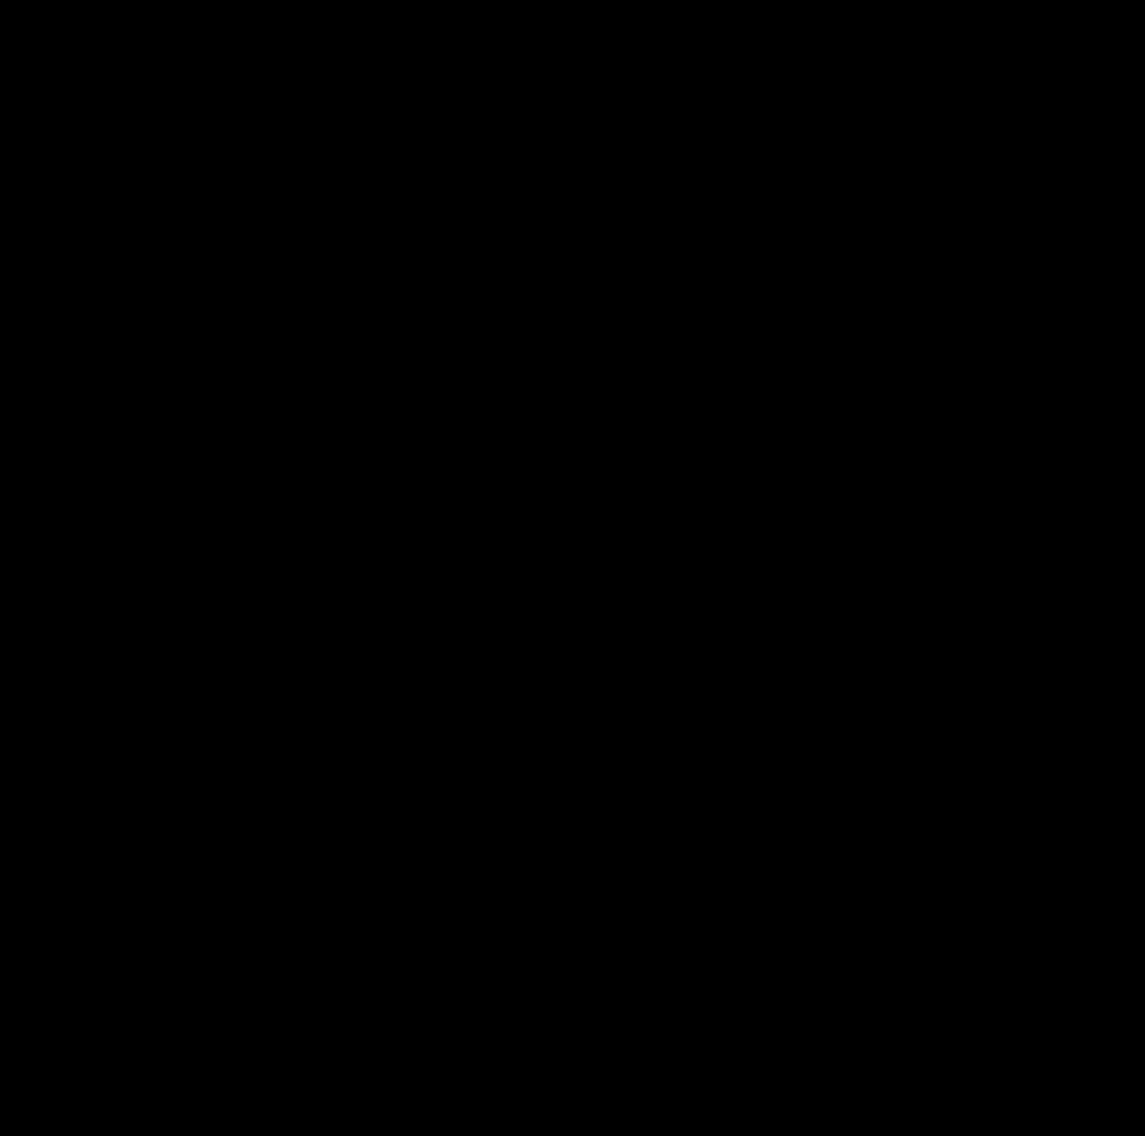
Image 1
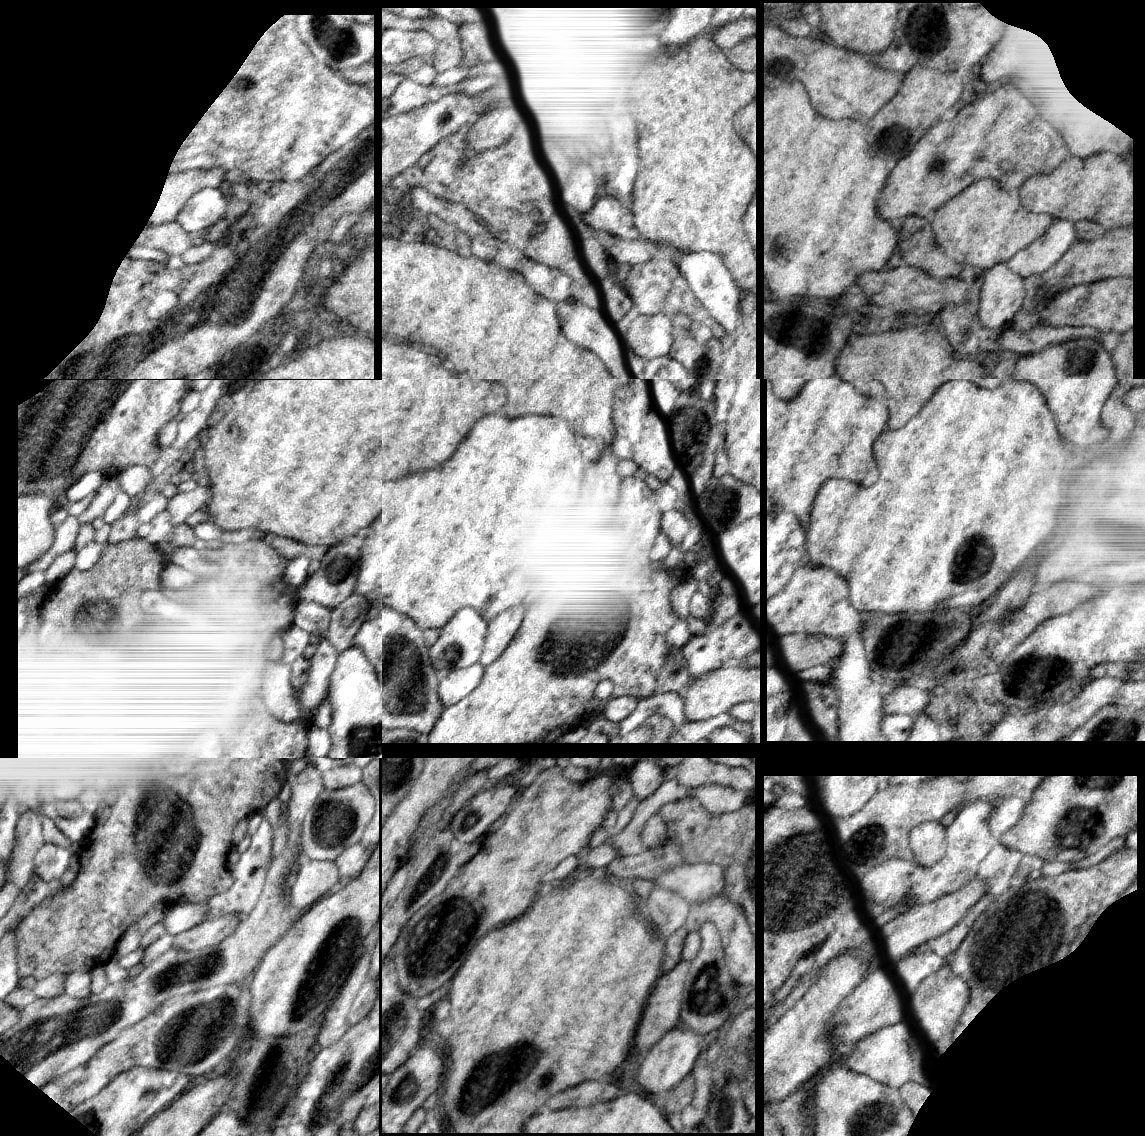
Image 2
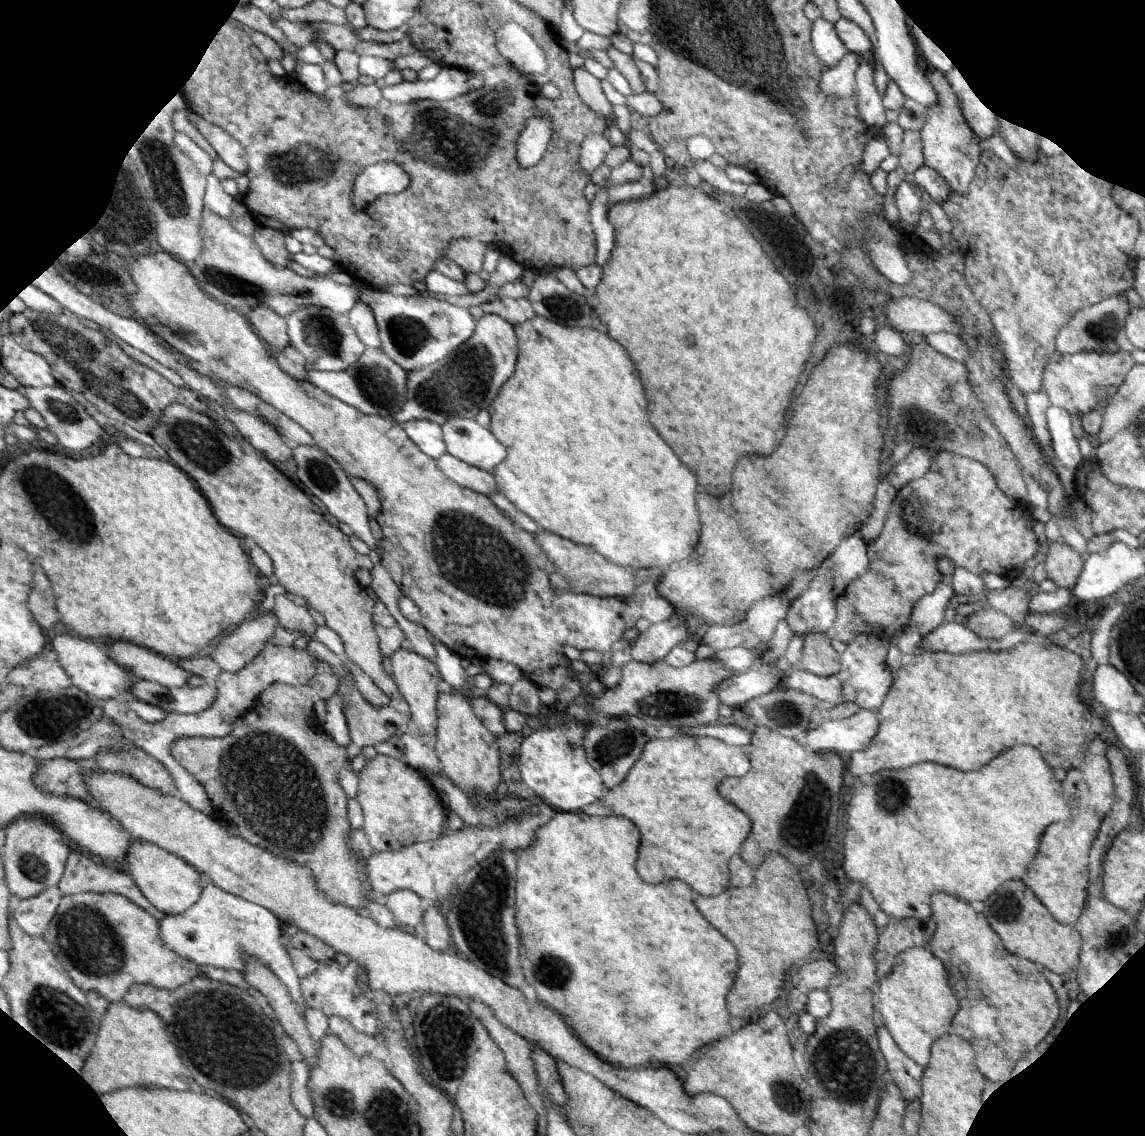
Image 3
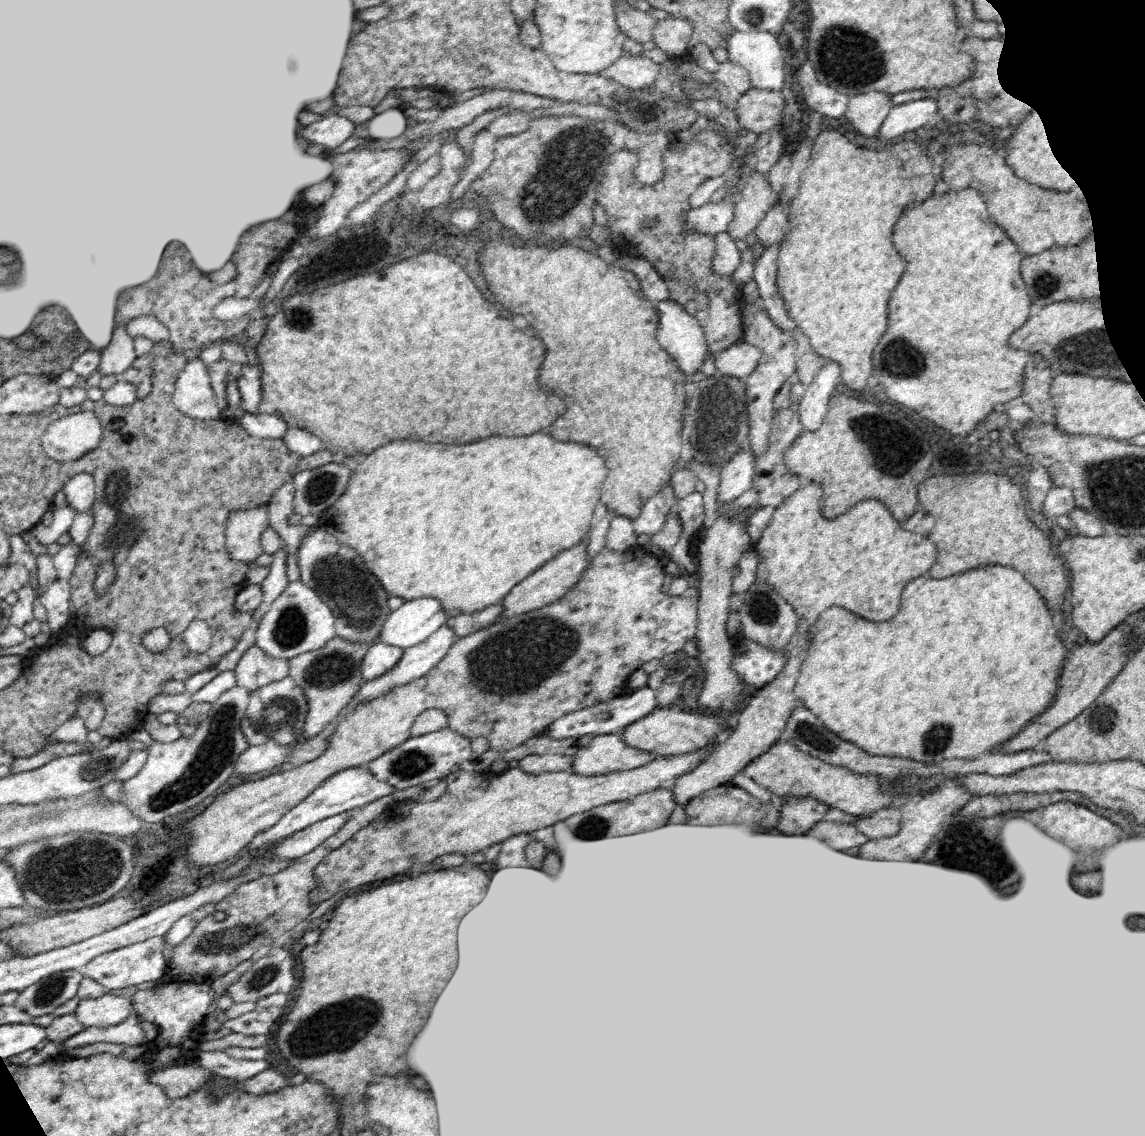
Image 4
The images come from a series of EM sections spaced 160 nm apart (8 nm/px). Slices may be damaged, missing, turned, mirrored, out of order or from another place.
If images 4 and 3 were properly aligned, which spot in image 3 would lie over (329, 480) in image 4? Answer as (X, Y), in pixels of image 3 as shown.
(569, 309)

